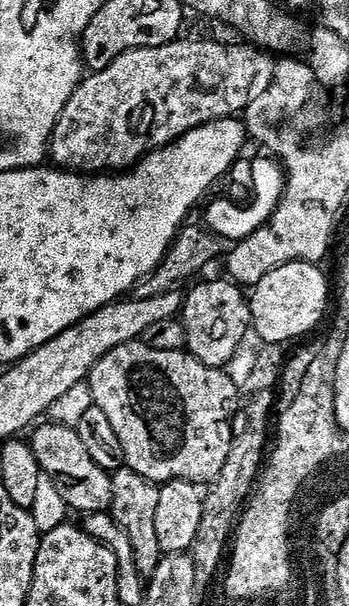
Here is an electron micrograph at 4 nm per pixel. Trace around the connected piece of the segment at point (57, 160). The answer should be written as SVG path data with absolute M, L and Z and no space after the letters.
M177 40L165 46L159 46L158 48L138 48L137 50L131 50L122 56L118 56L118 60L114 60L114 64L110 64L110 68L89 73L84 81L80 83L79 88L74 92L74 96L70 96L70 104L66 104L66 108L62 108L62 116L58 116L58 124L52 133L52 144L50 147L51 161L57 167L73 172L127 172L141 158L151 154L153 150L162 150L164 147L172 145L182 135L190 132L194 128L204 126L208 122L216 122L220 118L243 115L248 105L256 97L262 96L270 88L274 80L276 62L274 61L273 55L269 51L260 49L259 46L253 46L251 44L240 44L244 46L223 46L220 42L184 41Z

